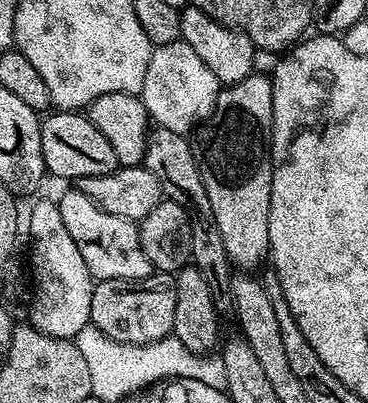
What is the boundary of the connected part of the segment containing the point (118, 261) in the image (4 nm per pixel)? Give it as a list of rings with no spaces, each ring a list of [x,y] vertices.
[[[69,188],[62,198],[56,199],[56,203],[63,216],[64,227],[75,240],[94,280],[143,280],[154,273],[151,260],[143,256],[138,223],[123,220],[123,216],[111,216],[111,212],[103,212],[95,200],[83,196],[83,192],[75,188]]]

